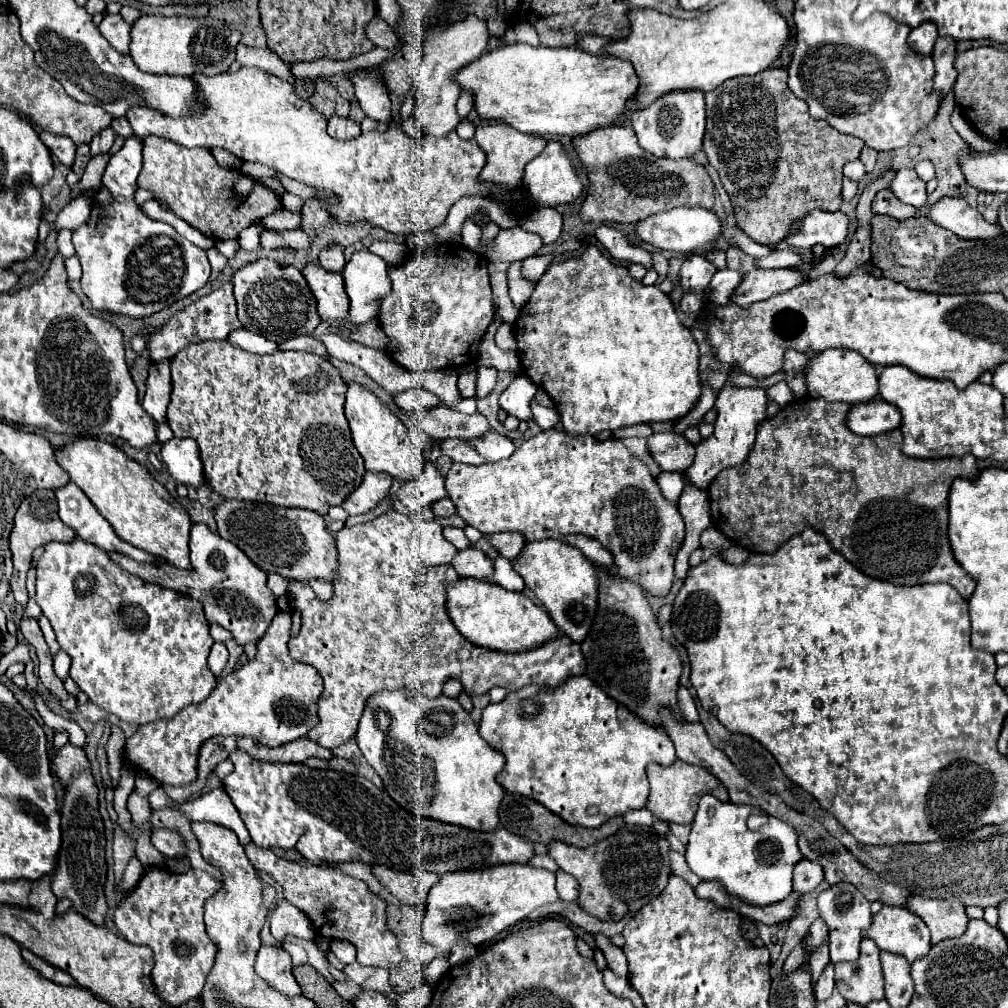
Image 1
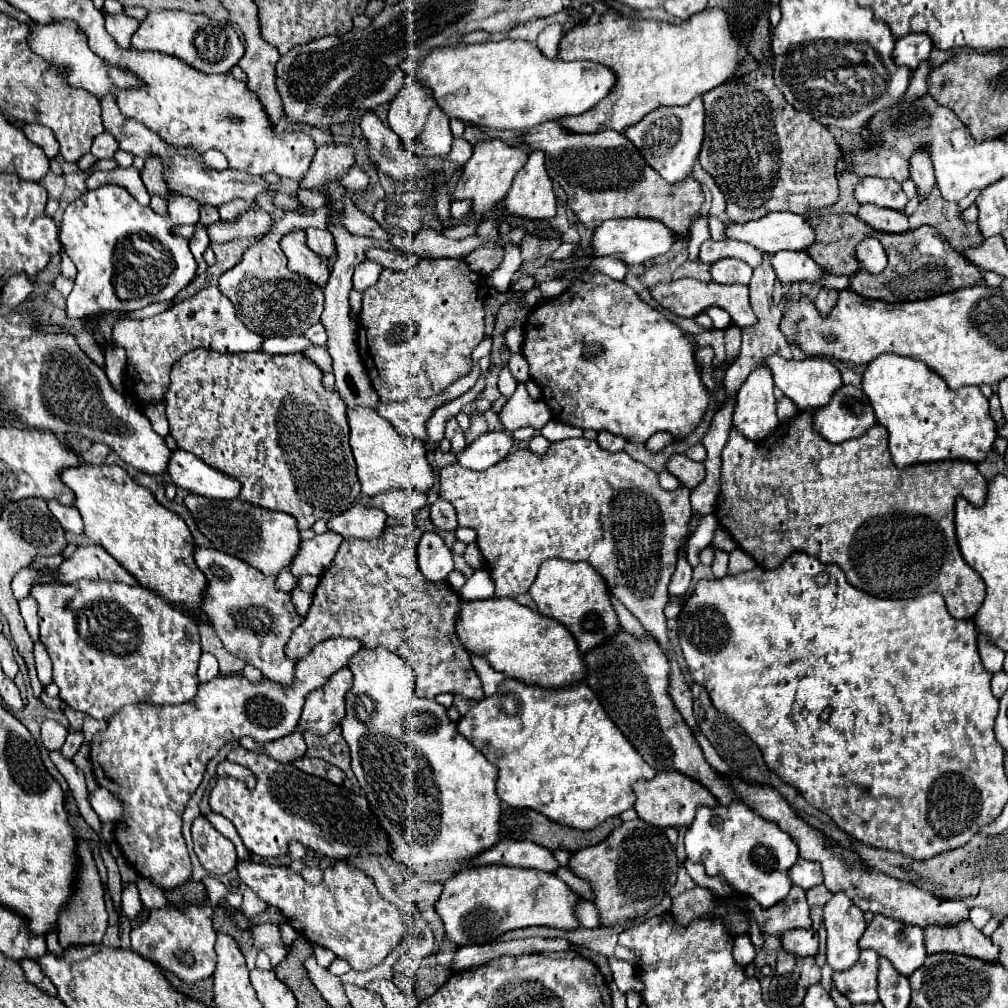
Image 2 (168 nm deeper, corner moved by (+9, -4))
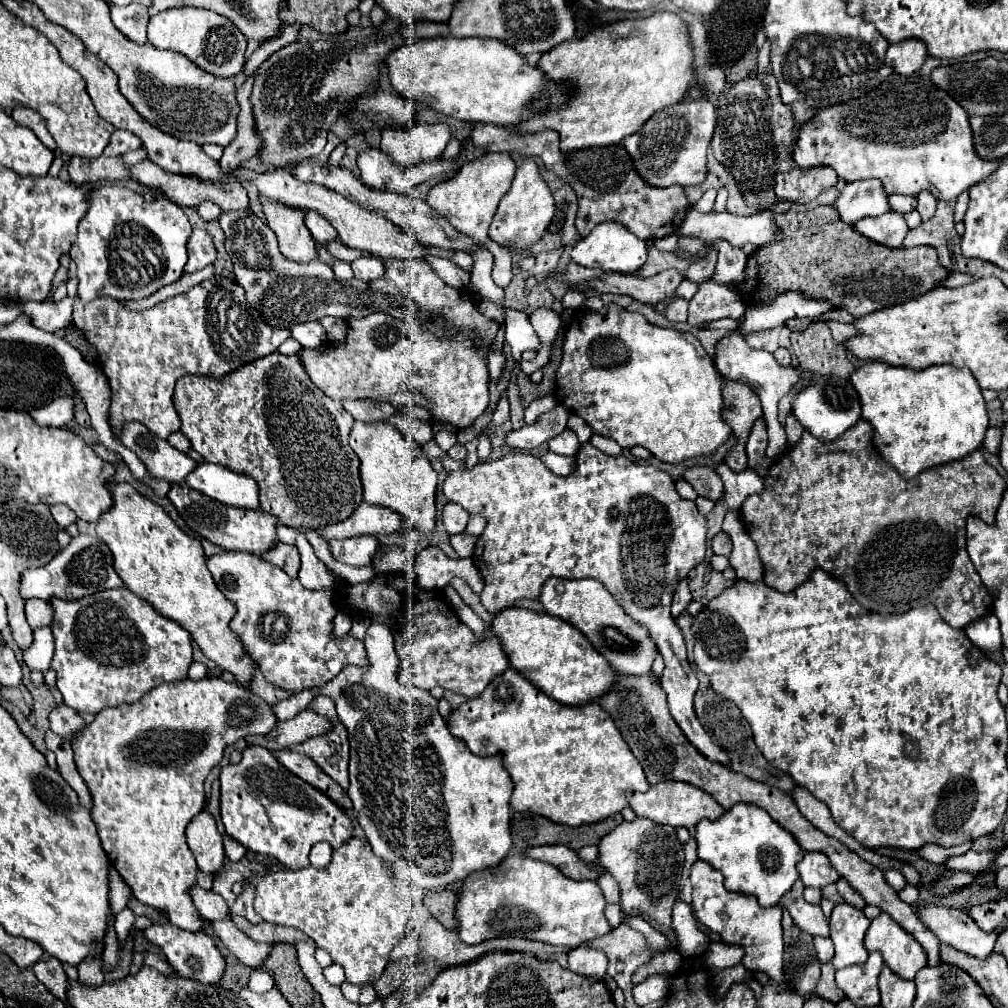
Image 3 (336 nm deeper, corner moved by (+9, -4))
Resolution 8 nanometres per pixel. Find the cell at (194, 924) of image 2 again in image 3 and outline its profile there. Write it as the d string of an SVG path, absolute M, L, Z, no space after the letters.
M168 924L168 926L150 926L150 928L146 928L144 930L144 938L162 948L168 964L174 968L174 972L178 976L192 978L192 980L198 980L202 984L216 984L216 982L222 980L224 968L226 968L226 960L224 960L222 952L218 950L218 946L216 946L212 936L186 932L182 928L176 928L172 924Z

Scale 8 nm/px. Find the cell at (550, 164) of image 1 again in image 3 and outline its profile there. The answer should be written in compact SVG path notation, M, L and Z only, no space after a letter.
M526 158L516 170L510 190L500 200L500 206L494 214L488 236L492 242L496 242L500 246L514 246L516 250L526 250L542 238L548 224L552 222L554 212L556 212L556 206L554 206L554 198L550 194L550 188L542 180L536 162L532 158Z

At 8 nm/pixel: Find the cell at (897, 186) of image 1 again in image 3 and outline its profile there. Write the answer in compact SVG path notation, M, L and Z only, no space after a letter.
M878 180L846 184L832 206L838 210L840 220L846 224L856 224L866 216L880 216L890 212L888 196Z

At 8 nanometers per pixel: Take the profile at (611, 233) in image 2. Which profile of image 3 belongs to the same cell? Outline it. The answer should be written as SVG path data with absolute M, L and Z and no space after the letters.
M604 222L598 224L586 238L580 238L572 248L572 262L584 266L584 268L600 268L608 272L622 272L622 274L634 274L642 268L646 262L648 246L646 240L636 238L632 232L628 232L622 224Z

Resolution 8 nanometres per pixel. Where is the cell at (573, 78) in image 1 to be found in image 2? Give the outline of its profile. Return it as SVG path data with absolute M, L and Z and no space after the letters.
M500 40L466 44L456 48L440 48L432 52L424 62L402 62L402 68L414 76L422 86L428 86L438 106L450 116L460 118L476 126L530 132L548 120L562 120L566 116L578 116L594 108L616 86L616 74L596 62L564 62L558 58L546 58L542 50L526 40Z

